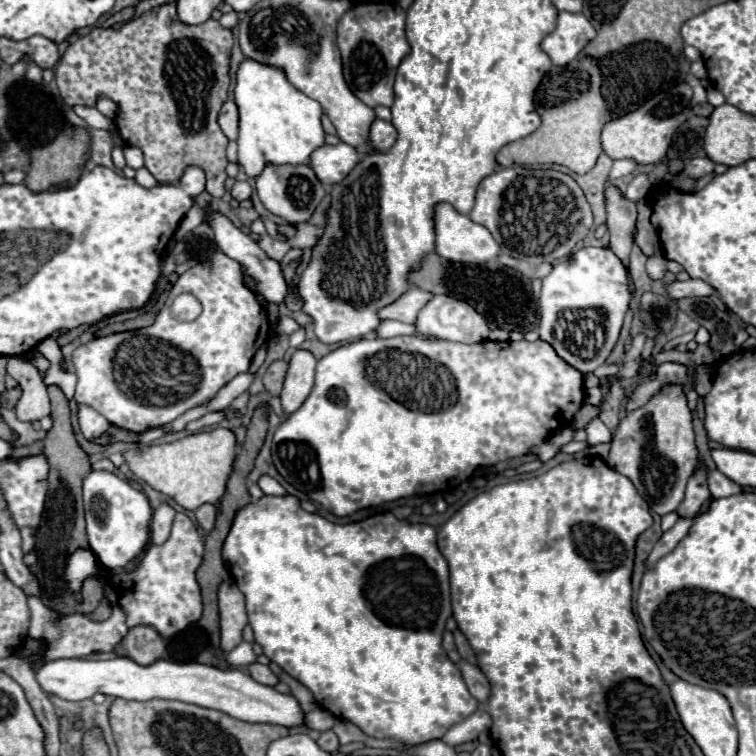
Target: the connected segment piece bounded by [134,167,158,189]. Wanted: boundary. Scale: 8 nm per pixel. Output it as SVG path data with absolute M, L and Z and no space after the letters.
M144 167L136 171L136 177L134 177L134 179L136 179L136 183L138 183L138 185L142 185L142 187L148 187L148 189L158 185L158 181L152 177L152 173L148 173L148 169L144 169Z

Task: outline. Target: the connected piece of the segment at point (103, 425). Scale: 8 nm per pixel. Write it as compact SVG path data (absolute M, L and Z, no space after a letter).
M80 405L80 429L82 429L82 435L88 439L88 441L94 441L98 437L102 437L108 427L110 427L110 421L106 417L102 417L100 413L96 413L92 407L86 407L86 405Z

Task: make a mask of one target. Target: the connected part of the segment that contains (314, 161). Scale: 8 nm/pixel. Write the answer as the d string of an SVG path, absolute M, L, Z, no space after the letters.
M338 143L334 147L324 145L316 149L310 157L310 167L318 175L318 179L324 185L336 185L336 181L342 181L348 177L348 173L358 165L360 155L354 147L346 143Z

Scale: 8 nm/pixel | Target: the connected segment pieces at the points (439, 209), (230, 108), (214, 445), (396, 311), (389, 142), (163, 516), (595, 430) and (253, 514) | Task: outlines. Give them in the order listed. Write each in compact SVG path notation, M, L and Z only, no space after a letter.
M438 203L434 209L434 231L436 231L436 253L456 263L486 263L500 255L500 247L482 225L470 221L468 215L458 213L450 203Z
M230 93L230 99L222 105L222 113L220 113L220 119L218 119L224 135L228 139L236 139L238 137L238 123L240 123L240 117L238 117L238 109L236 109L236 103L234 103L234 95Z
M216 427L172 443L126 451L124 457L136 477L146 481L152 489L170 495L184 509L194 511L204 503L220 503L236 459L236 435L230 429Z
M410 287L392 305L386 305L384 309L380 309L380 319L396 319L402 323L412 323L416 321L416 315L418 315L418 303L422 309L430 301L430 297L432 293L422 291L418 287Z
M376 119L370 127L370 143L376 147L376 151L388 151L396 143L396 127L388 121Z
M162 503L158 509L154 509L152 525L150 525L150 541L152 543L160 545L170 537L170 527L172 527L174 515L176 515L176 511L168 503Z
M592 419L586 425L586 433L588 433L588 445L596 445L596 443L608 443L612 433L610 429L600 421L600 419Z
M264 495L262 499L242 507L236 513L236 519L226 537L222 555L230 567L230 573L238 589L246 597L246 611L248 611L250 627L254 629L254 639L264 649L264 655L276 665L280 665L288 675L292 675L302 685L306 685L312 691L318 705L330 711L334 717L354 723L366 735L376 737L376 739L394 739L406 745L420 745L432 739L442 739L444 733L452 725L464 721L464 717L470 717L480 707L480 703L470 695L458 667L448 659L448 655L444 653L440 645L444 625L446 625L446 619L452 615L452 609L450 609L448 563L436 547L436 531L430 525L400 521L392 513L374 515L358 523L338 525L338 523L330 523L328 519L320 515L306 513L304 509L300 509L298 499L292 495L288 497Z

